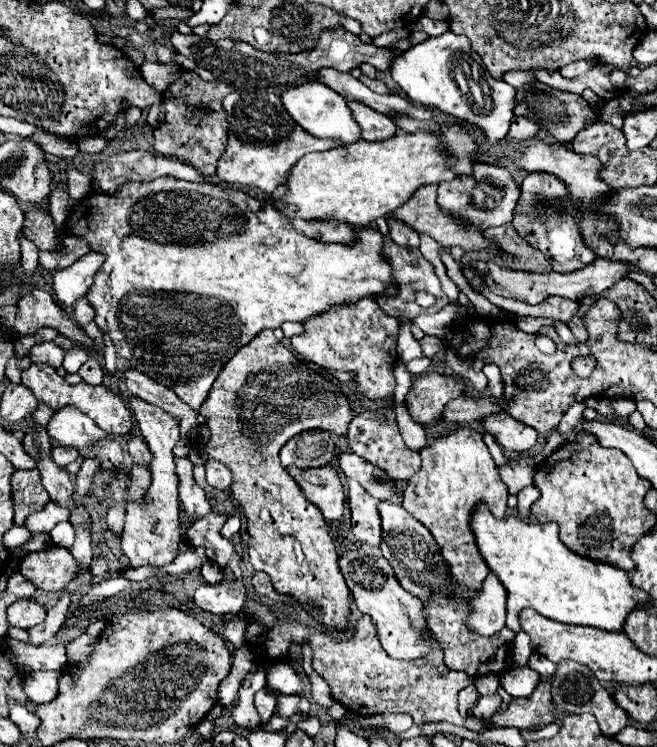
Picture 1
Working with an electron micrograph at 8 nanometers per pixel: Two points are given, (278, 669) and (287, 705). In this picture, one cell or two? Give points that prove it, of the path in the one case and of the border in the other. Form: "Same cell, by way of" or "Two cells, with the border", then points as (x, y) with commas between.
Two cells, with the border (267, 685), (270, 685), (274, 690), (278, 690), (278, 692), (281, 692), (282, 694), (305, 694)

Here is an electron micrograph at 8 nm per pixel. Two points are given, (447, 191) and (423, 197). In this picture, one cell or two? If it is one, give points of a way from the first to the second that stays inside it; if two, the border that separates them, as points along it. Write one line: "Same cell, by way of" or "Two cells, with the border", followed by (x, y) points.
Two cells, with the border (438, 185), (437, 203), (439, 211), (442, 211), (445, 215), (450, 215), (456, 222), (460, 222), (460, 226), (464, 227)

